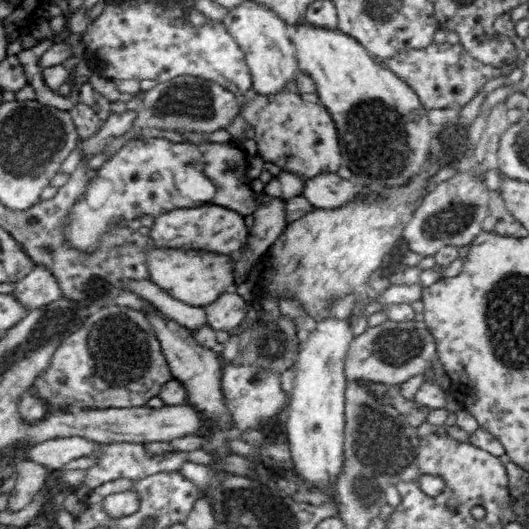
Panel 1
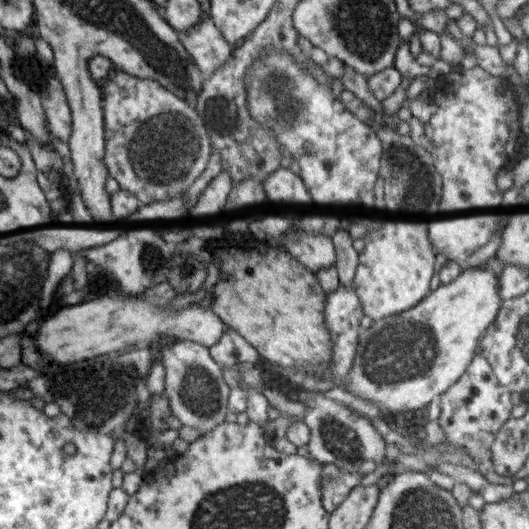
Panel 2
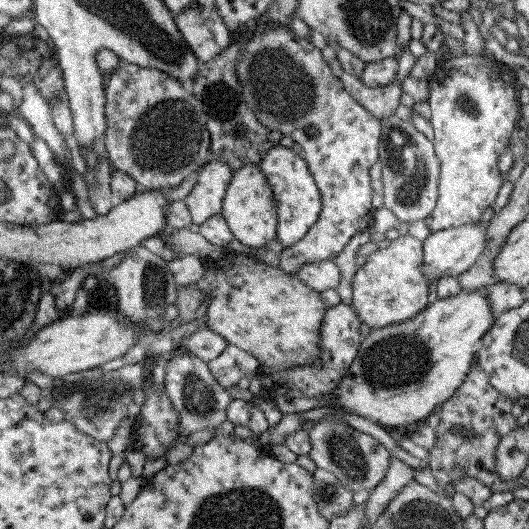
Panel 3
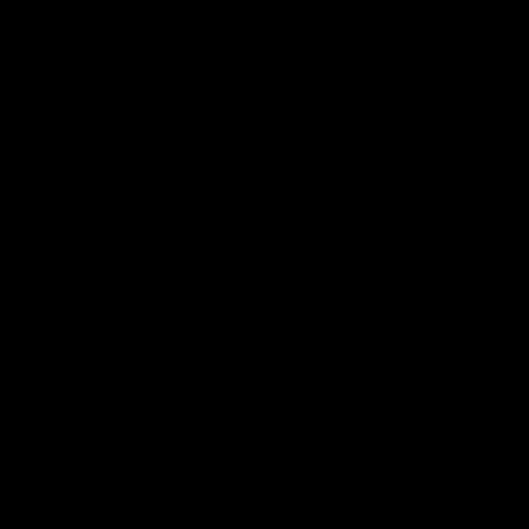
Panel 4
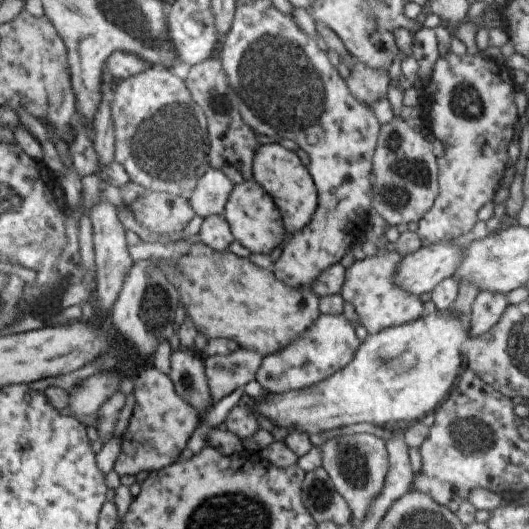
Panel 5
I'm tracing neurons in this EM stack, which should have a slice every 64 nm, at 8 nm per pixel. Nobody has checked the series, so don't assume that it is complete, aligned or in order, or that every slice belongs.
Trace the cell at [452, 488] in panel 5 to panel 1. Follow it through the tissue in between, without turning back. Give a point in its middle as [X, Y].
[445, 75]

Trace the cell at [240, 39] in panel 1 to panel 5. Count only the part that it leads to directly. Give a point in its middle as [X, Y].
[419, 273]

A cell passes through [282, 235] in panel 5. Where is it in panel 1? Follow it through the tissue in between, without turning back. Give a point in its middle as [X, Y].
[195, 277]

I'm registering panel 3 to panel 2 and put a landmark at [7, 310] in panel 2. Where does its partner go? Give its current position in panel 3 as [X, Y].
[8, 321]

